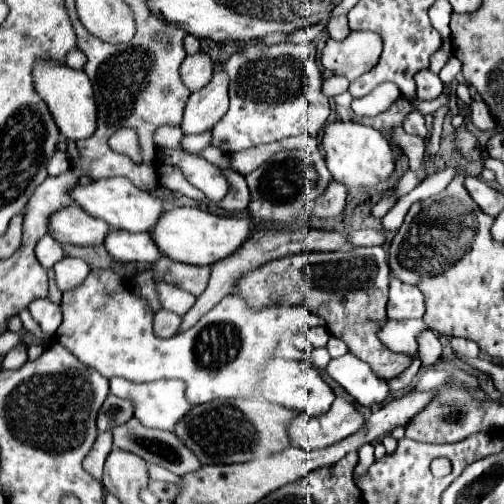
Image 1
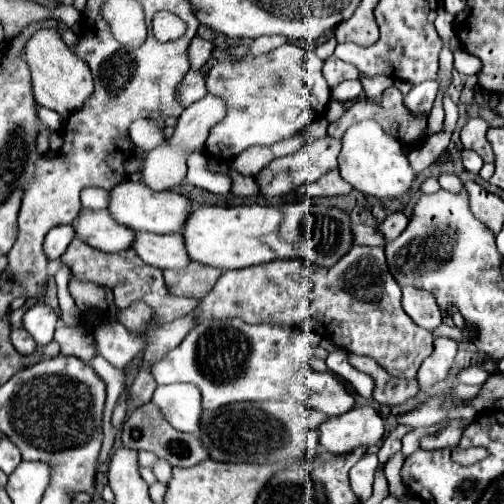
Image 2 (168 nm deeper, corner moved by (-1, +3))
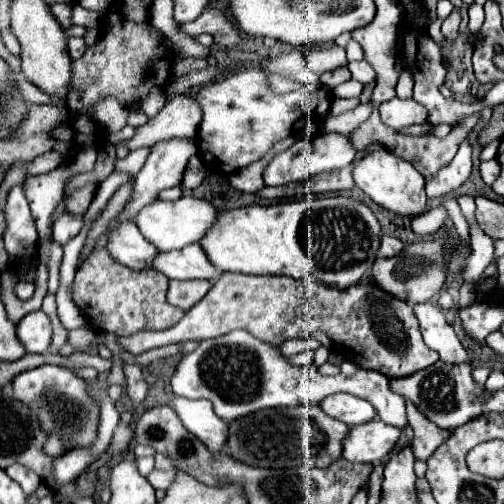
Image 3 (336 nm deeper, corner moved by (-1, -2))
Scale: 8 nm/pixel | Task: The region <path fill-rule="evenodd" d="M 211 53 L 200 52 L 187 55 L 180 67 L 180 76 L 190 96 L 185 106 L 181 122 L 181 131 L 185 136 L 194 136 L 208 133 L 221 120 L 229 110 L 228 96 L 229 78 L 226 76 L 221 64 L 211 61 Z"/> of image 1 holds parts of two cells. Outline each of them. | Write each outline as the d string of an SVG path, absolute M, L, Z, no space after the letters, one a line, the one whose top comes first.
M200 52L187 55L180 67L180 76L190 93L204 89L211 82L216 61L211 61L211 53Z
M215 63L211 82L200 91L190 93L181 122L185 136L208 133L229 110L229 78L221 64Z

